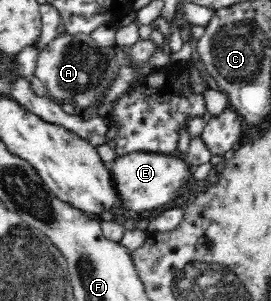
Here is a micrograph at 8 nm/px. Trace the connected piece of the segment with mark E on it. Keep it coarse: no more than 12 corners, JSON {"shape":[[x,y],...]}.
{"shape":[[178,153],[119,155],[111,166],[121,208],[173,202],[193,178]]}

